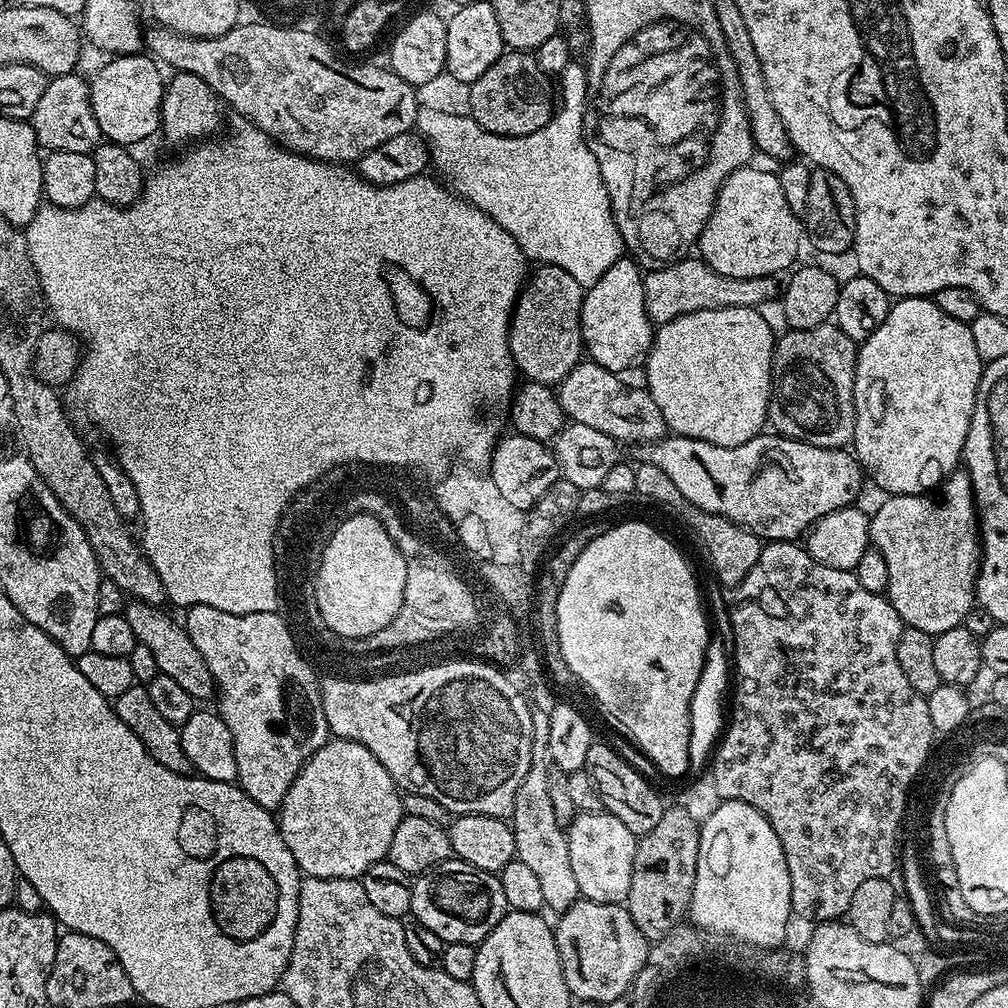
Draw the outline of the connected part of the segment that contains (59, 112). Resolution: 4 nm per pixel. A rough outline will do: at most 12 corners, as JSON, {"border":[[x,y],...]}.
{"border":[[51,77],[30,123],[48,152],[101,143],[89,81]]}

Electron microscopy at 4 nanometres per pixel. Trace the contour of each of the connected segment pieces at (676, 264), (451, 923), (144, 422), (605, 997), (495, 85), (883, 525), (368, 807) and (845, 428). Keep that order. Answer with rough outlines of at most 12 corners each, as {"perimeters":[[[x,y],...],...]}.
{"perimeters":[[[699,258],[644,272],[653,325],[777,299],[771,276],[726,278]],[[443,860],[415,877],[411,915],[479,945],[509,911],[499,875]],[[240,118],[23,229],[184,610],[487,457],[526,257]],[[581,898],[554,931],[569,992],[612,1006],[648,961],[624,904]],[[505,50],[467,111],[499,136],[552,120],[554,84],[528,50]],[[967,471],[871,513],[901,621],[933,638],[977,603]],[[329,739],[278,809],[304,876],[387,857],[401,789],[358,742]],[[834,322],[772,349],[768,419],[810,446],[851,445],[857,341]]]}

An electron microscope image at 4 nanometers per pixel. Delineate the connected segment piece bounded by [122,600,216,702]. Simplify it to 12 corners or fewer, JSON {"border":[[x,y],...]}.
{"border":[[132,600],[123,616],[161,676],[213,699],[210,666],[179,619]]}

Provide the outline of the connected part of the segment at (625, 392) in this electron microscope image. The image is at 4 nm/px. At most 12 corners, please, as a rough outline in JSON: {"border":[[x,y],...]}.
{"border":[[581,359],[558,385],[573,424],[629,446],[669,426],[647,387]]}

